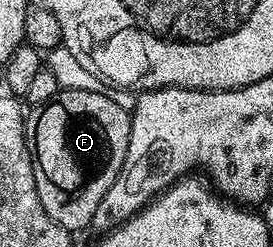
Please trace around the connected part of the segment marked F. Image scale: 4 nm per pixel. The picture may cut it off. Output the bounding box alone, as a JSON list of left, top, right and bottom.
[27,88,131,231]

